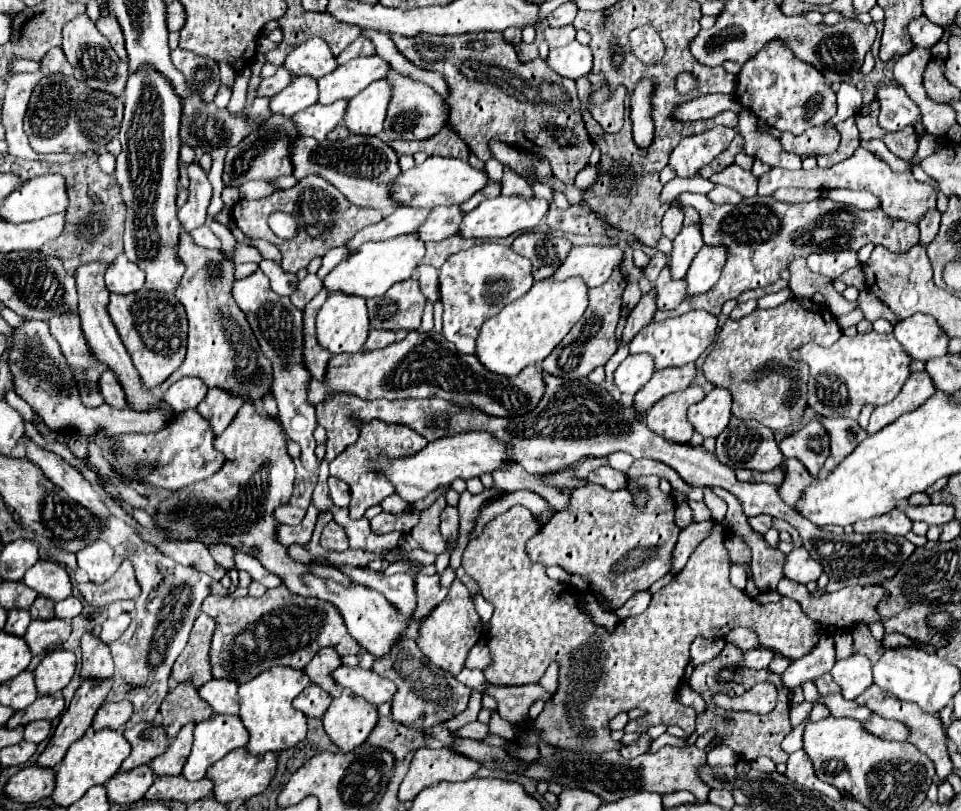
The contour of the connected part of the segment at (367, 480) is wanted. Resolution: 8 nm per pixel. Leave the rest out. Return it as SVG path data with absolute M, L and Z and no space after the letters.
M372 420L372 424L364 424L364 428L360 430L360 438L356 444L348 446L342 454L338 454L332 462L330 462L330 476L336 476L340 480L344 480L350 486L350 504L348 504L348 514L352 520L362 518L362 514L374 506L380 504L386 496L394 494L394 486L392 482L382 476L382 472L376 468L376 460L380 456L388 456L392 460L404 458L404 456L412 456L416 452L420 452L424 448L422 444L422 436L418 436L416 432L412 432L410 428L404 428L400 424L384 424L378 420Z

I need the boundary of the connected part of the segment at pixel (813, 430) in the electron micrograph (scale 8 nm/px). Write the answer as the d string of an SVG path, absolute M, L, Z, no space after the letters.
M818 420L808 422L804 428L782 438L778 444L786 458L800 460L812 476L818 476L824 460L828 458L828 434Z

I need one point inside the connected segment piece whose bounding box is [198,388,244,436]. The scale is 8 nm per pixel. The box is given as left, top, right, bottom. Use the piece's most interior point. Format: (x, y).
(218, 408)

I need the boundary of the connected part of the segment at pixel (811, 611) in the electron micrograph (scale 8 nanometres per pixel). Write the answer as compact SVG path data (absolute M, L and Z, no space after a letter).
M782 578L780 584L778 584L778 592L782 596L788 596L792 600L796 600L804 614L810 616L812 620L820 622L822 626L836 626L836 628L848 628L852 624L870 624L870 622L880 622L880 616L876 616L876 604L880 600L884 600L884 590L880 586L848 586L848 588L842 588L838 592L832 592L832 594L824 594L824 596L818 596L818 598L812 598L810 592L806 590L806 586L802 584L796 584L788 578Z

